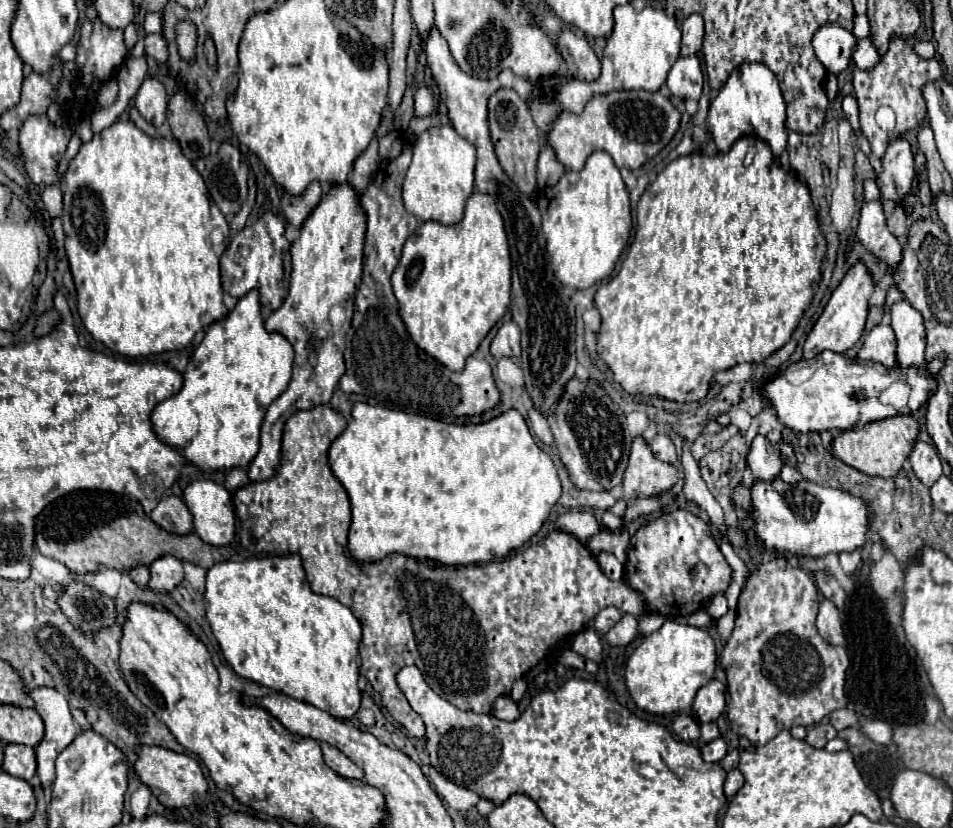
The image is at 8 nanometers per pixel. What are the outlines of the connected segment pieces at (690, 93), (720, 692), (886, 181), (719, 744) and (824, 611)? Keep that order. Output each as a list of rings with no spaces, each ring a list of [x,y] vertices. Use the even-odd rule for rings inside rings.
[[[680,56],[666,80],[666,86],[672,96],[680,98],[694,98],[698,100],[702,94],[702,84],[704,84],[704,72],[702,72],[702,62],[700,58],[694,56]]]
[[[712,678],[706,686],[702,686],[694,698],[692,704],[692,716],[704,724],[704,722],[716,722],[716,718],[726,708],[726,684]]]
[[[894,140],[886,148],[882,158],[882,172],[878,172],[876,182],[884,200],[902,202],[910,192],[914,180],[914,154],[908,142]]]
[[[716,738],[702,746],[702,760],[704,762],[720,762],[726,756],[726,742],[722,738]]]
[[[822,600],[822,602],[820,602],[816,626],[818,626],[820,636],[822,636],[826,642],[840,644],[840,646],[844,644],[844,632],[842,632],[840,612],[838,612],[838,608],[836,608],[832,602],[828,602],[828,600]]]

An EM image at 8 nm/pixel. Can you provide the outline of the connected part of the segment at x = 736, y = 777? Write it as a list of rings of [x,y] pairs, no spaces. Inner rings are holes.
[[[732,768],[732,770],[728,772],[728,776],[726,776],[726,782],[724,782],[724,794],[726,794],[728,798],[732,798],[732,796],[742,788],[742,784],[744,784],[744,776],[740,774],[738,768]]]

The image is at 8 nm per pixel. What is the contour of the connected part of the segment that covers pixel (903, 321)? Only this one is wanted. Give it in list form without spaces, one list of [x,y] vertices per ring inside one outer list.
[[[896,302],[890,308],[892,330],[896,334],[898,366],[922,366],[926,350],[926,326],[922,314],[908,302]]]

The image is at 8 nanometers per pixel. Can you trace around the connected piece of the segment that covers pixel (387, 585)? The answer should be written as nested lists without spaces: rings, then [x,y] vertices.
[[[326,404],[312,410],[300,410],[288,418],[282,436],[282,466],[278,474],[272,480],[256,486],[250,482],[248,486],[236,490],[236,500],[232,496],[232,502],[236,502],[236,516],[240,518],[240,542],[244,548],[268,556],[298,554],[312,592],[336,598],[352,610],[362,624],[360,672],[368,678],[374,692],[380,694],[382,706],[388,710],[388,714],[412,736],[424,736],[424,722],[420,722],[420,716],[410,708],[408,702],[402,702],[402,692],[396,686],[396,674],[402,666],[416,664],[426,676],[430,688],[460,710],[488,714],[492,712],[492,704],[498,696],[510,694],[516,678],[536,666],[564,636],[578,632],[602,608],[616,606],[636,618],[646,614],[648,608],[638,590],[634,590],[624,578],[616,582],[610,580],[600,570],[596,556],[574,536],[560,530],[550,532],[546,544],[532,544],[516,550],[510,558],[488,564],[460,566],[458,570],[428,566],[398,554],[398,574],[394,574],[390,562],[388,566],[384,562],[384,586],[380,586],[376,578],[368,578],[362,572],[350,554],[346,558],[348,526],[351,523],[350,500],[344,486],[328,466],[328,448],[344,428],[346,420]]]

